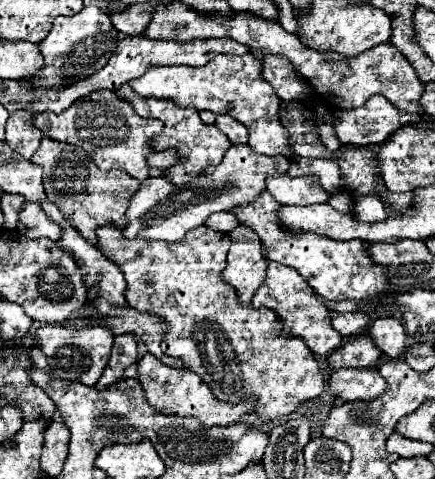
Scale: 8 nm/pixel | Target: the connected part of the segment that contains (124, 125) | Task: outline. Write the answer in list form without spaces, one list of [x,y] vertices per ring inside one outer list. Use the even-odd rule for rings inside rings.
[[[114,90],[90,92],[86,98],[80,98],[78,102],[74,102],[74,106],[70,106],[70,110],[64,110],[62,114],[42,112],[34,120],[34,124],[54,140],[82,146],[98,168],[122,168],[136,180],[146,180],[150,176],[146,158],[154,152],[154,136],[162,132],[162,122],[158,122],[156,118],[138,116],[130,102],[118,98]]]

